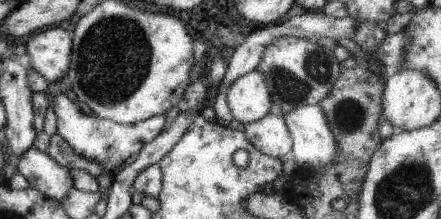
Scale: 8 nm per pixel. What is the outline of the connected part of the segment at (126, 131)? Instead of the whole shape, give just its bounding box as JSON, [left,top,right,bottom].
[43,90,165,175]

